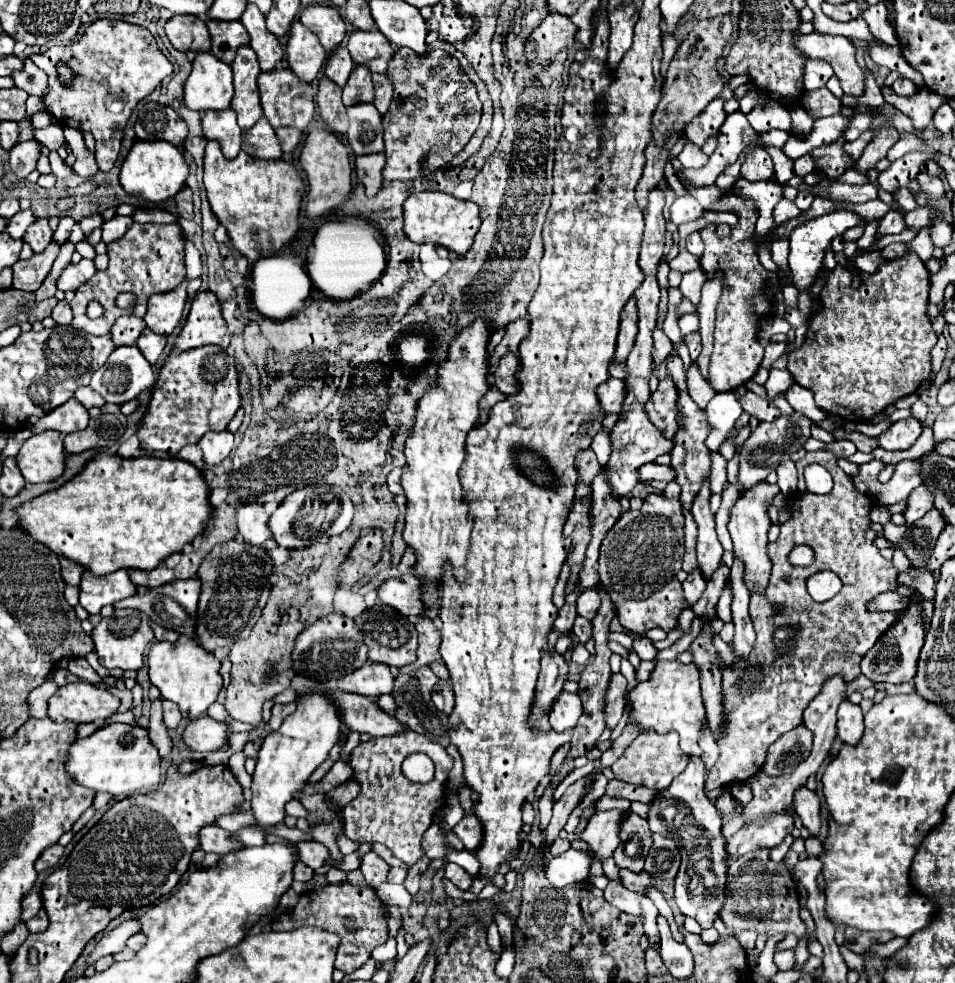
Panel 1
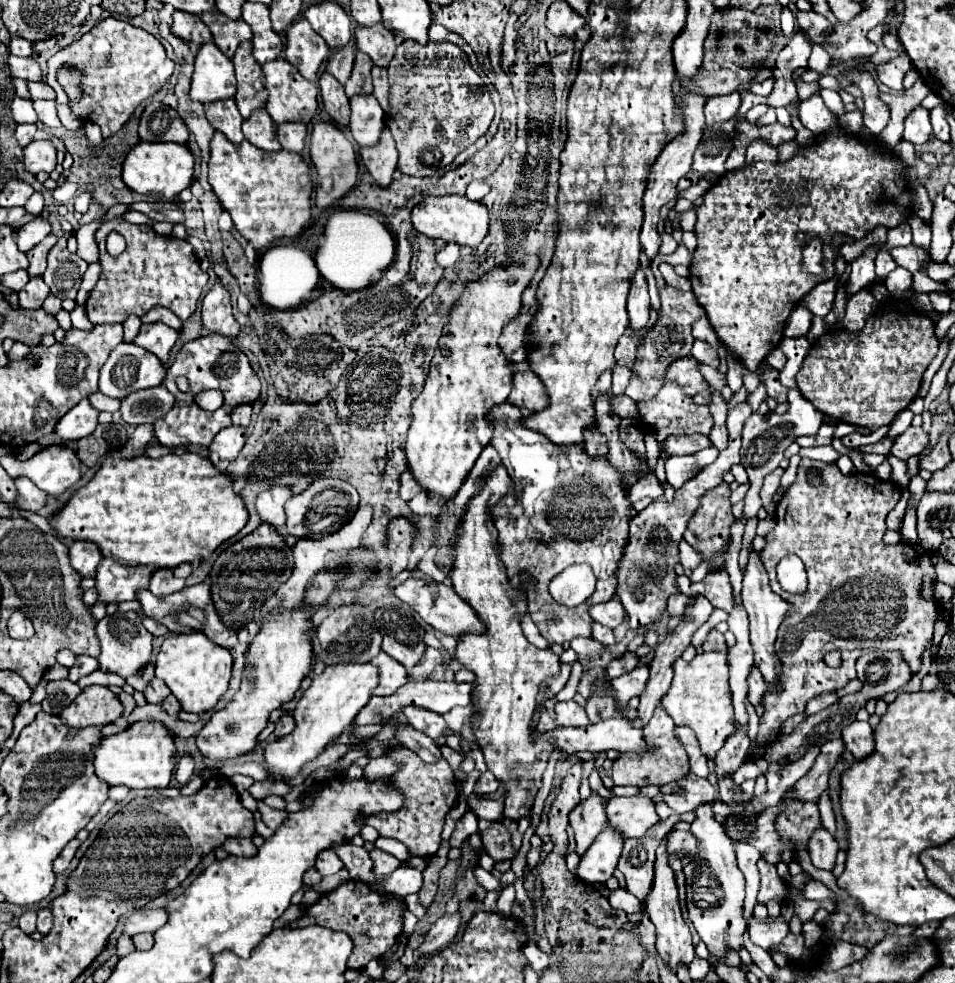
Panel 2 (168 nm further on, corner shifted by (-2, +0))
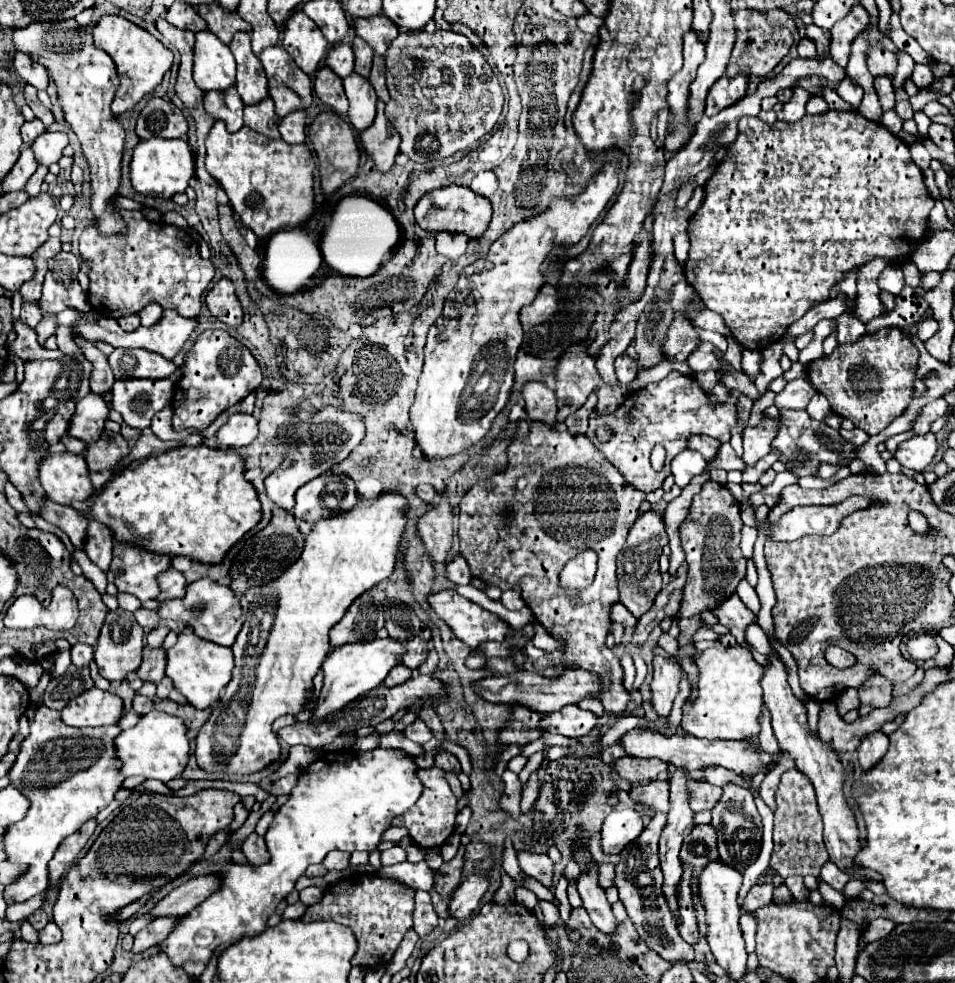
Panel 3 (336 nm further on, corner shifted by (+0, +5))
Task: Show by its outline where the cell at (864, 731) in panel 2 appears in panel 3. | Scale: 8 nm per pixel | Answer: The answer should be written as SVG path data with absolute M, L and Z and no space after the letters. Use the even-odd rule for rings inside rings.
M881 730L877 732L871 732L867 734L863 740L861 740L861 746L859 746L859 762L861 762L861 768L863 770L871 770L871 766L875 766L887 752L887 746L889 746L889 738L887 734L883 734Z

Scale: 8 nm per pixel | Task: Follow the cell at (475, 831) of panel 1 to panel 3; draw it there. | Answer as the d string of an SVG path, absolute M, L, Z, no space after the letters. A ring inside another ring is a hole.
M519 852L517 860L521 864L521 870L541 882L545 888L549 888L553 884L553 862L547 854L531 854L531 852Z

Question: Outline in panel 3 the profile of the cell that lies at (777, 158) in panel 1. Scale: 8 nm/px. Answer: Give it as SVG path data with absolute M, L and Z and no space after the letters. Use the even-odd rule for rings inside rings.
M801 86L793 88L793 98L783 104L783 108L777 112L779 122L797 122L805 116L805 106L813 94L803 90Z

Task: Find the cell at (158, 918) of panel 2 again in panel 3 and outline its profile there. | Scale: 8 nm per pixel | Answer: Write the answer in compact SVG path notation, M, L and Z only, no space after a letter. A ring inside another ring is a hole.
M207 874L207 876L189 878L185 884L171 890L161 902L157 902L155 908L151 910L151 914L153 916L169 916L169 914L185 916L189 910L193 910L205 898L209 898L209 894L213 890L217 890L219 878L221 878L219 874Z

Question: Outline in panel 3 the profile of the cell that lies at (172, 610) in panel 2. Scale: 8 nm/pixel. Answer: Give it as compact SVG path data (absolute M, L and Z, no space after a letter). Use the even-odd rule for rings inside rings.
M201 578L187 586L187 596L179 600L179 610L175 620L185 620L187 616L195 618L195 632L199 638L211 640L221 646L231 646L241 630L241 604L237 594L229 586L221 586L211 578Z

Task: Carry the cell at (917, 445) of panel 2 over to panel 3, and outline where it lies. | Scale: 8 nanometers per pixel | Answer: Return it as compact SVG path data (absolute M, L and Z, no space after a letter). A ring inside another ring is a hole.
M929 432L925 436L915 436L911 440L901 442L895 452L895 458L903 468L923 472L933 462L935 452L937 452L935 434Z

